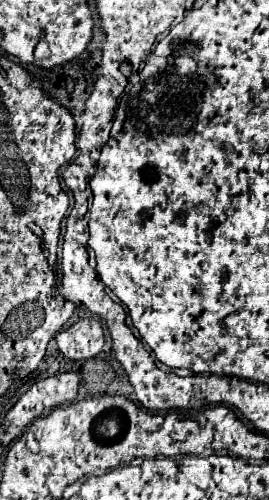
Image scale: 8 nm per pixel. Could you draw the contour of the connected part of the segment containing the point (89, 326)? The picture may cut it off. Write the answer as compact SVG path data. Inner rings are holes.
M96 317L80 319L72 327L60 331L56 335L58 349L68 359L92 359L104 347L104 331L102 323Z

